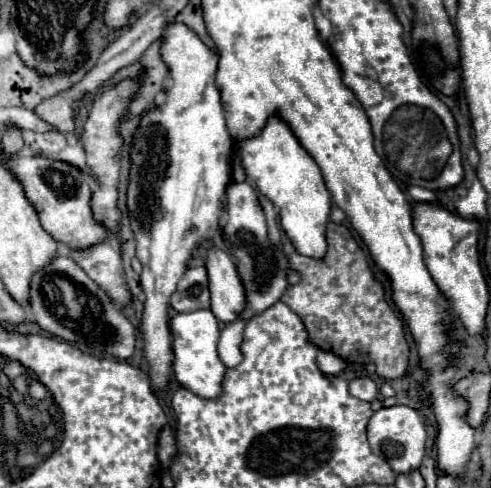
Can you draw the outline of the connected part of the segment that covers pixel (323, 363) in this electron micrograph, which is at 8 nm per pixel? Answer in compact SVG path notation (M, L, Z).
M319 351L319 355L317 355L317 365L319 365L319 369L321 369L325 375L339 375L339 373L345 371L343 361L341 361L337 355L329 353L329 351Z

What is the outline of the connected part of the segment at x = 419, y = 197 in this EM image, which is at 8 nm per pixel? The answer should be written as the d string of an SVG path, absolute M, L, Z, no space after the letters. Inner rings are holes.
M409 185L407 187L407 195L413 199L413 201L437 201L435 193L429 191L429 189L423 189L423 187L415 187L415 185Z

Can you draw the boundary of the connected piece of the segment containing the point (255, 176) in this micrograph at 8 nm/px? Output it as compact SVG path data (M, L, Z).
M273 113L259 135L237 143L241 153L241 165L247 173L247 181L257 187L273 205L281 209L281 227L293 241L301 255L321 259L325 255L325 225L331 213L331 195L325 187L319 165L303 149L291 127Z

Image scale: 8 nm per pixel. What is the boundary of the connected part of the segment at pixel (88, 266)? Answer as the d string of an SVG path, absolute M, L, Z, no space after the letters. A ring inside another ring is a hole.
M101 243L93 249L71 251L71 257L113 299L113 303L117 305L131 303L131 291L125 281L119 249L113 249L109 243Z

